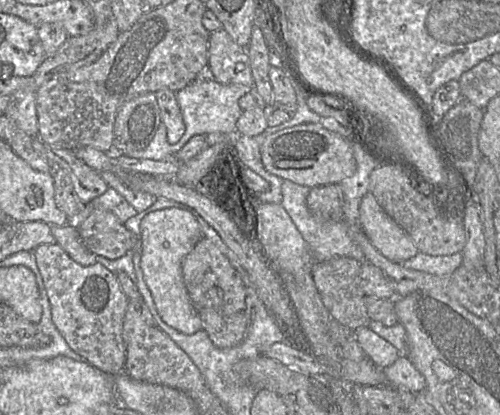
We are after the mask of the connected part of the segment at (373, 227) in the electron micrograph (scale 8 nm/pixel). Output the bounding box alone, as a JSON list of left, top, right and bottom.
[359,191,419,263]

